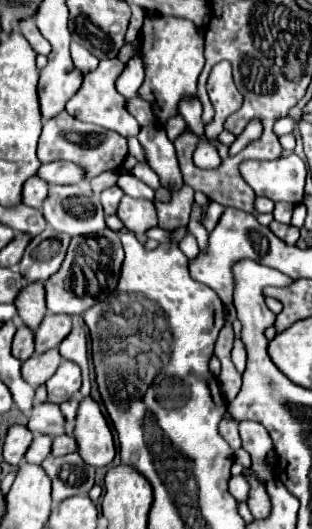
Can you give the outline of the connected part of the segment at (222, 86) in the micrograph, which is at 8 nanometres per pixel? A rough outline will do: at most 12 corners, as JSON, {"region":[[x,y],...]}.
{"region":[[228,62],[212,68],[208,96],[216,116],[206,138],[216,140],[224,120],[238,112],[242,94],[234,86]]}

